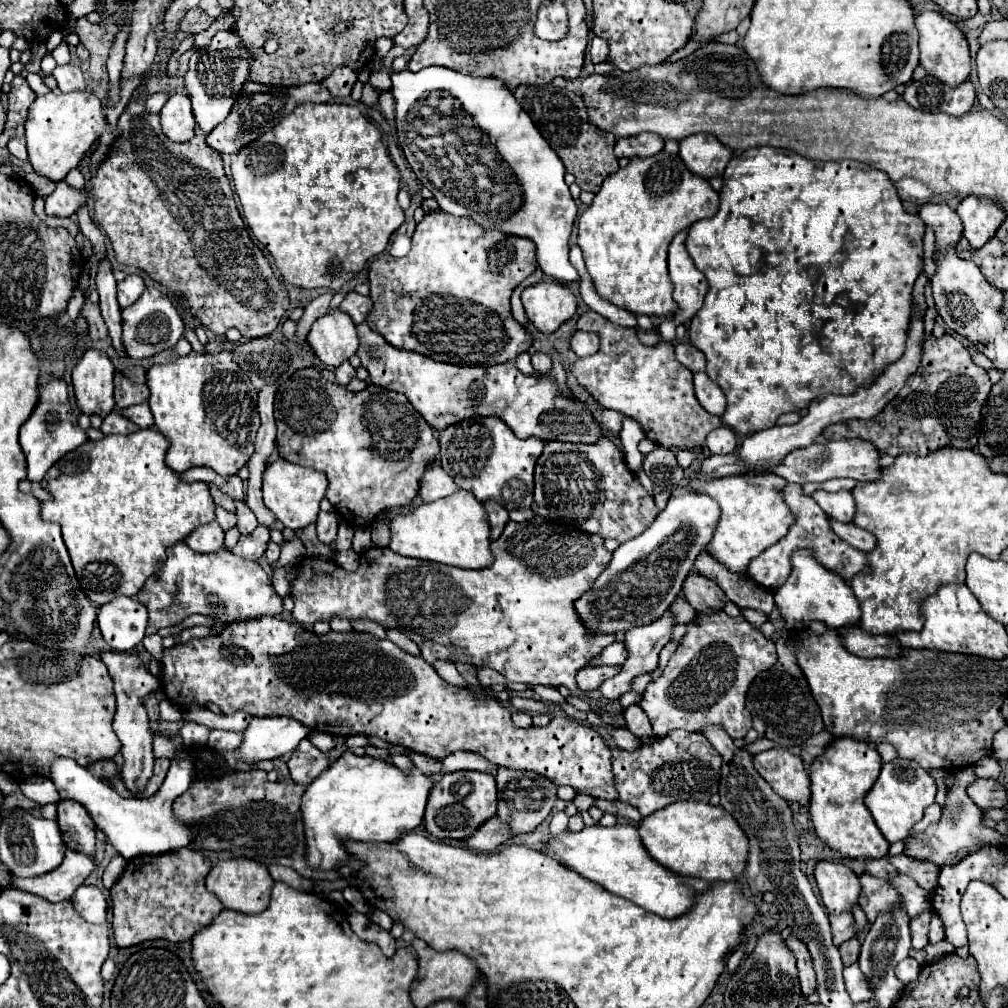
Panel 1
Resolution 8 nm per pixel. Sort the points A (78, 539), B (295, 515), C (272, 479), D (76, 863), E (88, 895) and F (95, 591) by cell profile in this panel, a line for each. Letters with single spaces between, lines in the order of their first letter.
A F
B C
D
E

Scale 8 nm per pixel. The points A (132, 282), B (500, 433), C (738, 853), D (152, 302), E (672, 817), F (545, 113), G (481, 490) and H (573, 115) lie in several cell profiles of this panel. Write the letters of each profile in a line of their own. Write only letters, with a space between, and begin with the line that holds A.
A
B G
C E
D
F H

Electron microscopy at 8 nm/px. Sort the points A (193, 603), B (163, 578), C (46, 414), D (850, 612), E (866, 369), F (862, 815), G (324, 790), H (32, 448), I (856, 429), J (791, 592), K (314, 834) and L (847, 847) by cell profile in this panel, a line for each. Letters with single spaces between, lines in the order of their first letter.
A B
C H
D J
E
F L
G K
I

